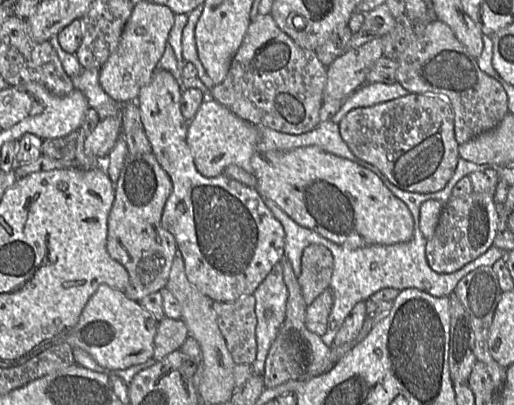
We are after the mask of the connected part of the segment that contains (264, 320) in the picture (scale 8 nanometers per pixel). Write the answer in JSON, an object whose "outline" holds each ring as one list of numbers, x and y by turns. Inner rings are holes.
{"outline":[[278,262,253,293,257,317,256,359,252,373,262,375,269,349,284,324,288,289,284,282,282,262]]}

